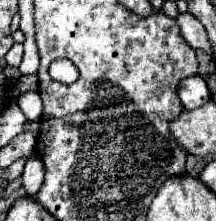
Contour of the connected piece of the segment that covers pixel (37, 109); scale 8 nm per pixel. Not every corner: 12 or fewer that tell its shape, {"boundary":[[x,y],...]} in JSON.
{"boundary":[[39,92],[19,96],[27,120],[39,120],[43,102]]}

